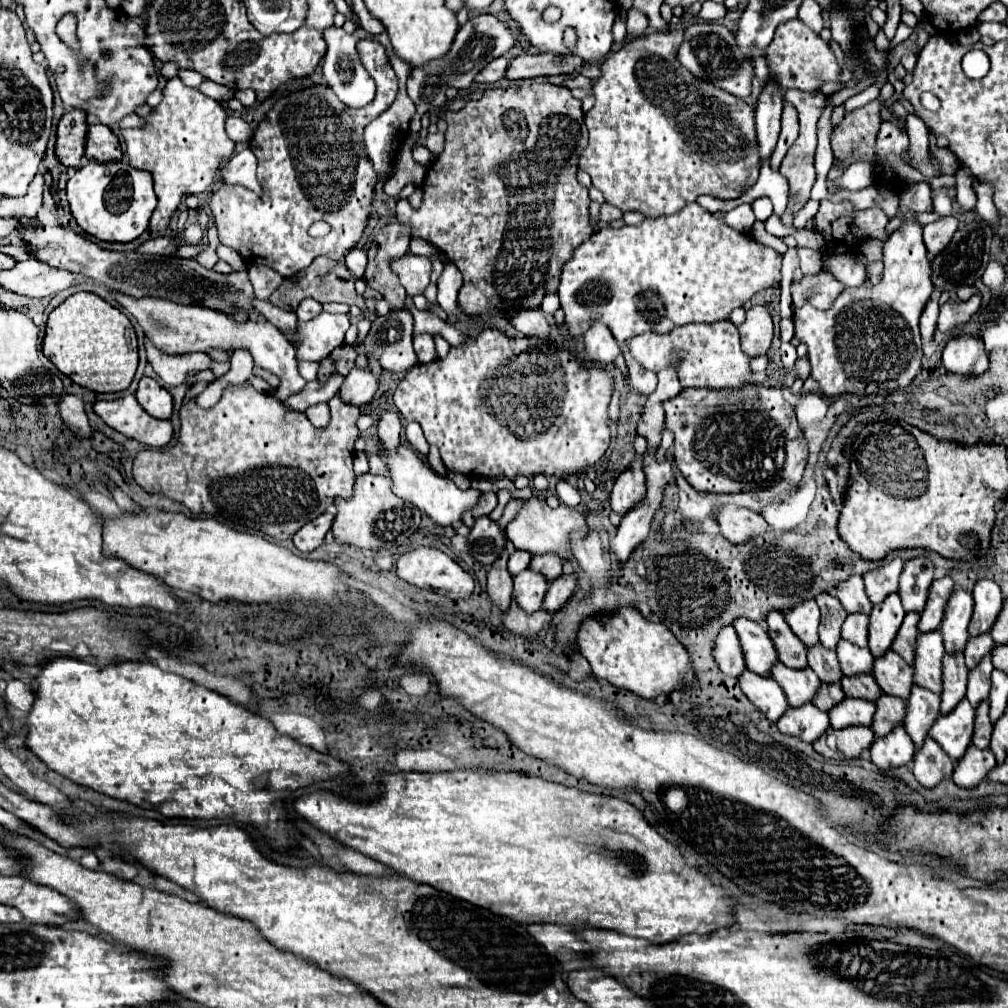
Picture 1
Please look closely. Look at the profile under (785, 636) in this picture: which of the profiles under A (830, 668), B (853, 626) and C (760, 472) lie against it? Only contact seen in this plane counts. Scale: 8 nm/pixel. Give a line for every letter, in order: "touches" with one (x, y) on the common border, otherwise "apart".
A: touches (806, 657)
B: apart
C: apart

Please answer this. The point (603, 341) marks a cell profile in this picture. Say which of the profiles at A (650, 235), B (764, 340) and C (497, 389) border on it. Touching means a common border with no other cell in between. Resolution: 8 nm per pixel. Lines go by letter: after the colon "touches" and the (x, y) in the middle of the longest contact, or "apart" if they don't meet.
A: touches (606, 328)
B: apart
C: touches (596, 364)

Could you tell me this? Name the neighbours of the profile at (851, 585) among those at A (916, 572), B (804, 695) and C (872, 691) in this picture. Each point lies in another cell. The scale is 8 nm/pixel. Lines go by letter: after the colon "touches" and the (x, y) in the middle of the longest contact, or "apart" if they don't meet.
A: apart
B: apart
C: apart

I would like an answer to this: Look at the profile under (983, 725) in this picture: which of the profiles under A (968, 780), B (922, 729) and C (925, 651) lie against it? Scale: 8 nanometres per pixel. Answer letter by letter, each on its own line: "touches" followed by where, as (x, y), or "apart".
A: touches (979, 748)
B: apart
C: apart

